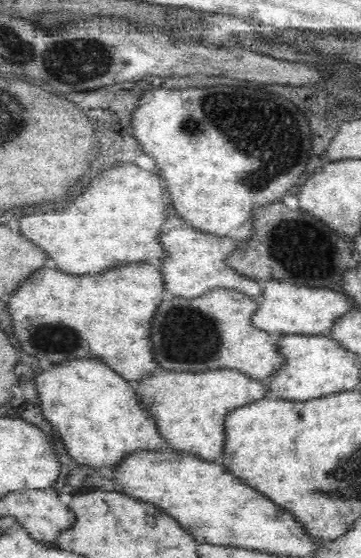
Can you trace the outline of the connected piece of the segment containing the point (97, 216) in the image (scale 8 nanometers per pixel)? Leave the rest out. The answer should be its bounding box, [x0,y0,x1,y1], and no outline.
[20,162,171,274]

